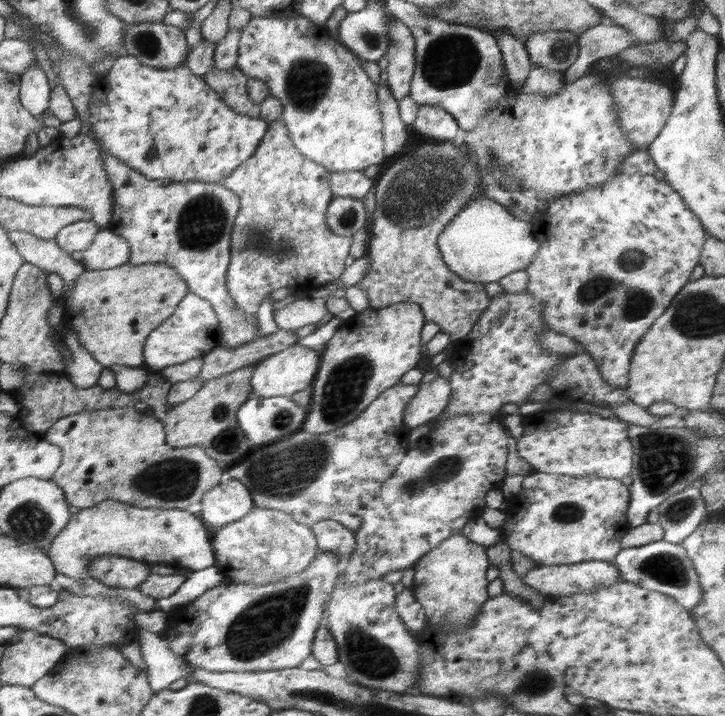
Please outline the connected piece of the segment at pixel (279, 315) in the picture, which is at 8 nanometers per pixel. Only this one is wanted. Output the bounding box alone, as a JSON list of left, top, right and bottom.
[273,298,328,330]

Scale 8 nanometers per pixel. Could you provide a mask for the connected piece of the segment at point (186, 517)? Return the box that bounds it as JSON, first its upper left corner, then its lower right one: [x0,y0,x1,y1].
[50,500,215,580]

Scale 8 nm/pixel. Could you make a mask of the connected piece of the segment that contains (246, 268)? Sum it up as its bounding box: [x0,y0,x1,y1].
[222,120,352,314]

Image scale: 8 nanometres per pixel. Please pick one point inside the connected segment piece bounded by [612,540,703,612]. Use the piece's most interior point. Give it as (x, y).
(661, 566)

